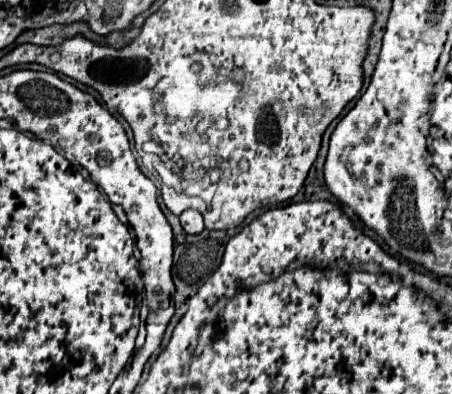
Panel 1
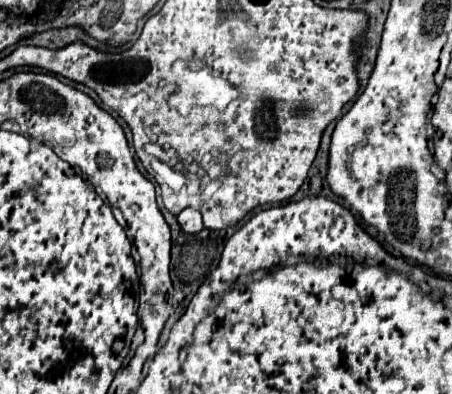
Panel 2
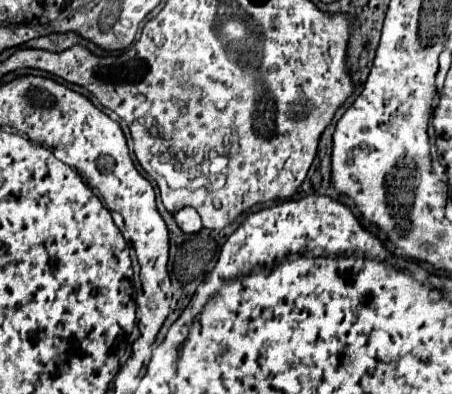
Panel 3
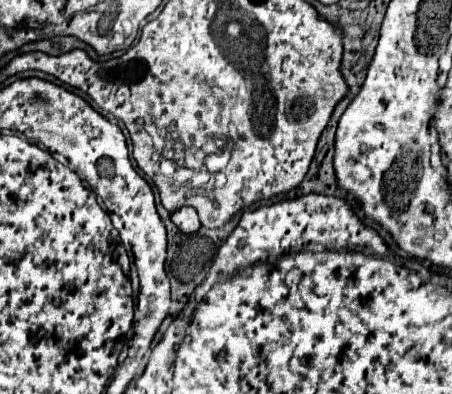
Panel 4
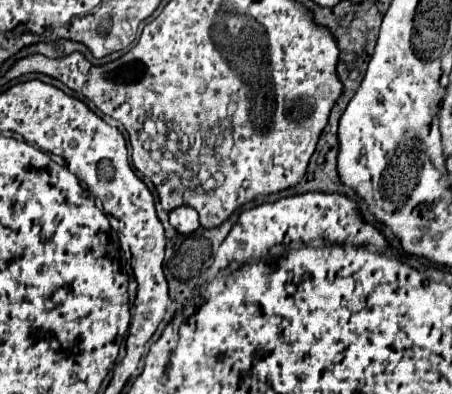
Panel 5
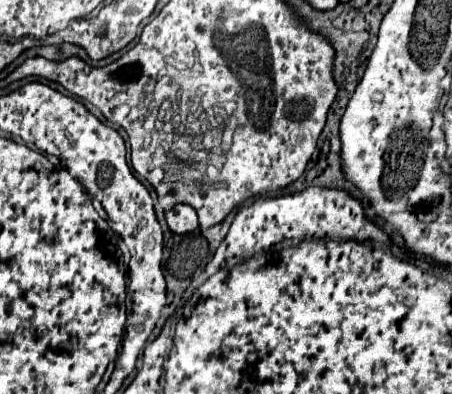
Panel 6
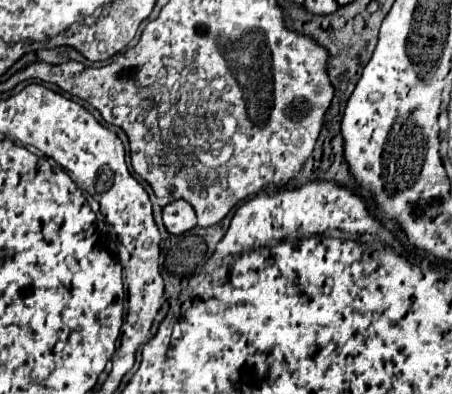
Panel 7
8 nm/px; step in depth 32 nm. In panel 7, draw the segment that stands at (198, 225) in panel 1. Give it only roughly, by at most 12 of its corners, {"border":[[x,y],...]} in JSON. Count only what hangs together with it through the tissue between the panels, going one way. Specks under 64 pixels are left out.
{"border":[[184,200],[162,210],[170,234],[196,226],[194,208]]}

